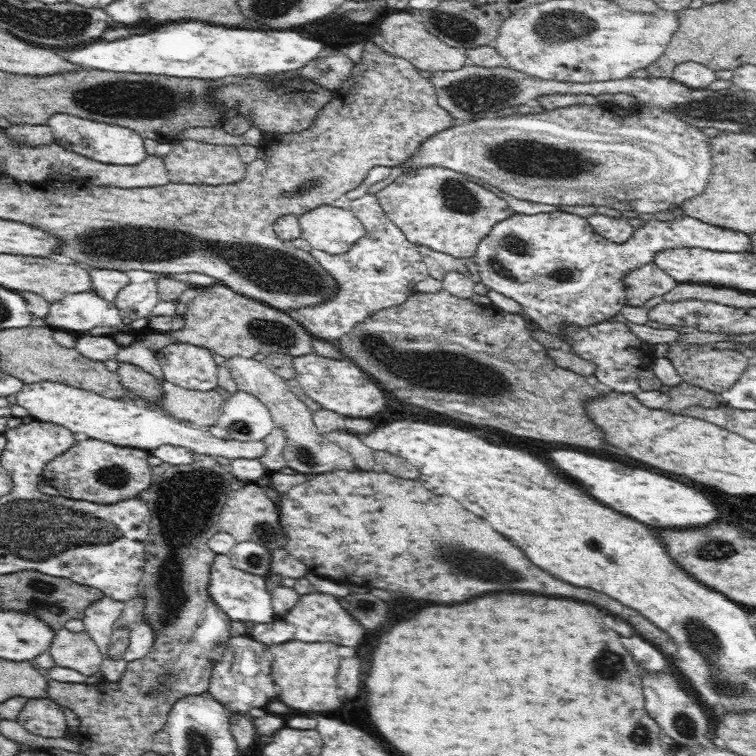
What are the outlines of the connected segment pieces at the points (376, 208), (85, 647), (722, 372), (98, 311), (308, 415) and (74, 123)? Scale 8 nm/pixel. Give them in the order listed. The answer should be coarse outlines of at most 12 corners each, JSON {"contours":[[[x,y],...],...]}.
{"contours":[[[375,195],[352,201],[366,229],[342,254],[310,252],[338,282],[287,312],[335,344],[429,277],[417,245]],[[55,631],[56,665],[99,676],[102,651],[86,631]],[[672,342],[682,382],[718,394],[736,384],[744,352]],[[94,291],[51,303],[40,323],[60,330],[124,328]],[[232,356],[237,390],[256,395],[285,432],[288,468],[354,468],[318,433],[312,411],[268,361]],[[54,113],[53,140],[86,158],[140,164],[149,154],[130,128]]]}

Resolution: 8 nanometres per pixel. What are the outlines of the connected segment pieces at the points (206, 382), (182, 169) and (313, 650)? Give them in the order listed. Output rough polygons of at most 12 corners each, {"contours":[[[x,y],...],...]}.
{"contours":[[[171,343],[155,355],[168,382],[217,387],[207,348]],[[178,140],[163,156],[170,181],[240,182],[235,146]],[[334,643],[267,647],[280,700],[302,712],[340,708]]]}

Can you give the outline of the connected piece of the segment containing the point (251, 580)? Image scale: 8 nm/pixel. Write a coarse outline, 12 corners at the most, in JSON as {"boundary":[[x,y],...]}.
{"boundary":[[217,555],[206,592],[231,621],[278,620],[267,578]]}

